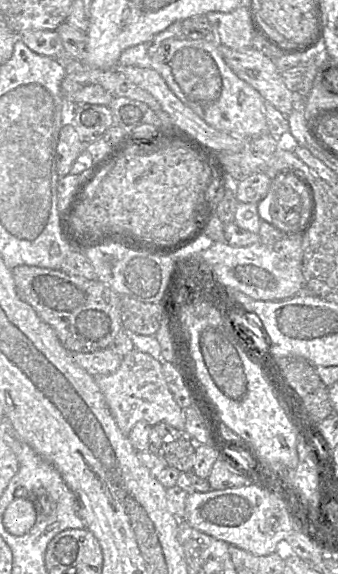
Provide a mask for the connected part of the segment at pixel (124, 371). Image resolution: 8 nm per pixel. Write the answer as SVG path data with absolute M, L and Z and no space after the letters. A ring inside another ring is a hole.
M134 349L122 358L120 366L114 373L93 376L96 384L105 397L107 405L119 429L124 435L128 435L138 421L146 421L151 426L155 426L158 423L166 423L179 431L185 430L184 411L175 402L167 386L162 372L162 362L163 361L160 358L154 358L147 353Z

